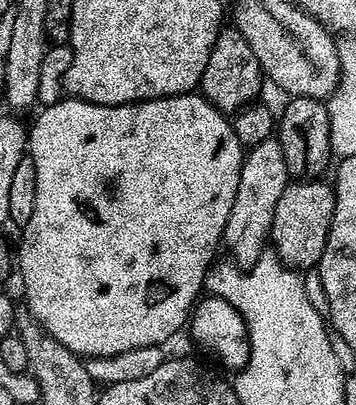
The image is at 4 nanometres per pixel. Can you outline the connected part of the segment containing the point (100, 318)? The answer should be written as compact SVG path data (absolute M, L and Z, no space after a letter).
M199 92L180 93L176 97L159 97L153 101L135 101L132 105L96 105L92 101L67 99L48 105L28 129L27 156L36 164L38 195L34 199L34 215L22 226L18 273L24 280L24 301L32 318L62 347L81 359L109 357L134 347L160 347L180 328L187 326L190 314L204 289L204 277L217 260L216 248L222 245L226 219L234 195L238 193L238 179L246 156L245 146L234 135L231 120L215 109Z

